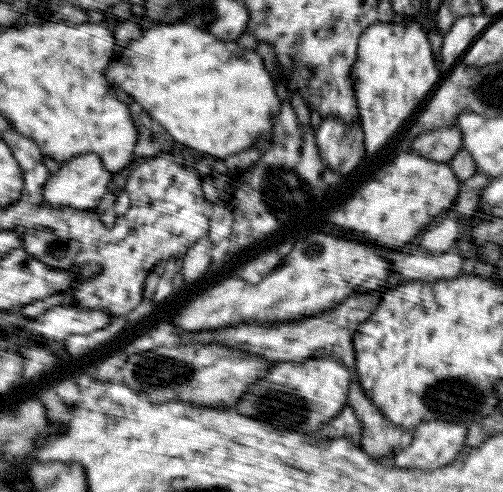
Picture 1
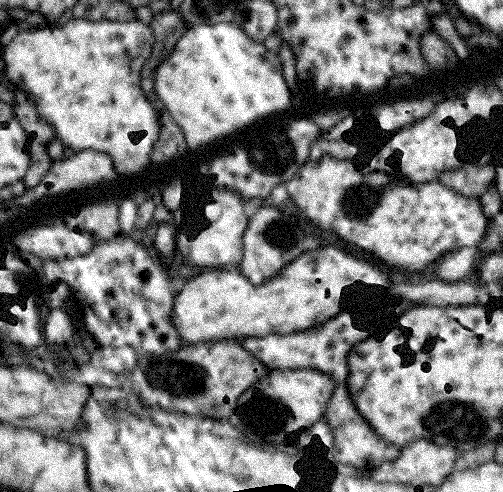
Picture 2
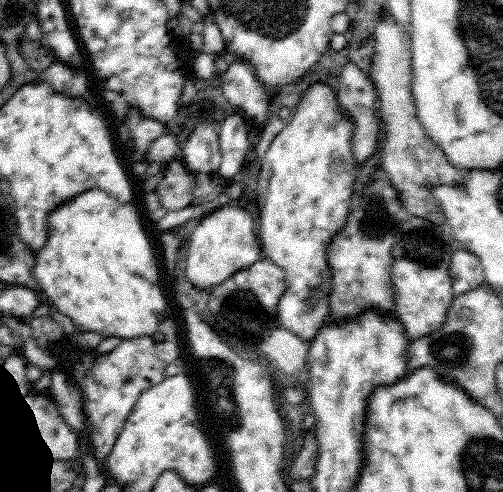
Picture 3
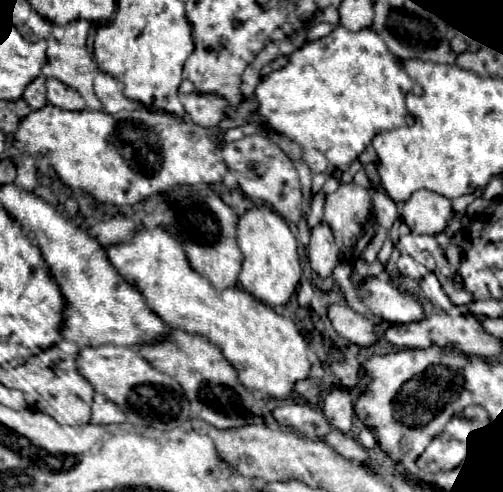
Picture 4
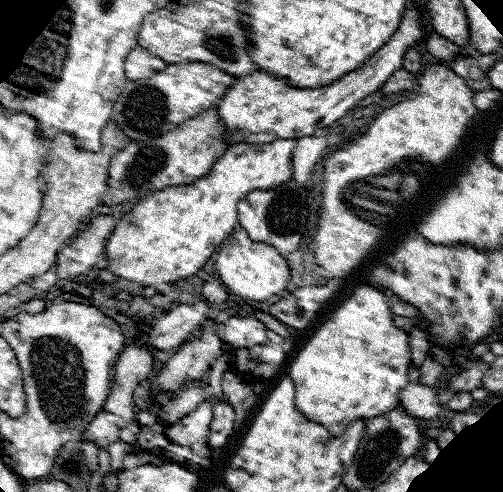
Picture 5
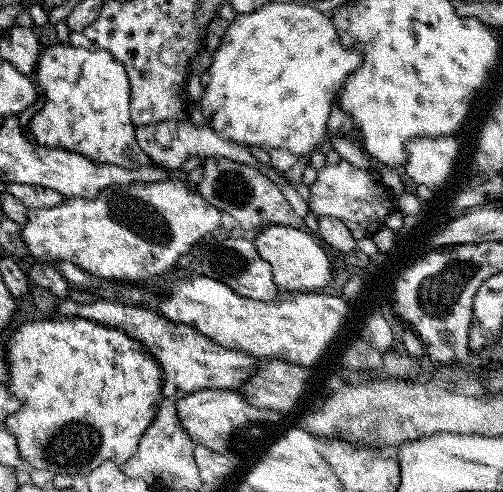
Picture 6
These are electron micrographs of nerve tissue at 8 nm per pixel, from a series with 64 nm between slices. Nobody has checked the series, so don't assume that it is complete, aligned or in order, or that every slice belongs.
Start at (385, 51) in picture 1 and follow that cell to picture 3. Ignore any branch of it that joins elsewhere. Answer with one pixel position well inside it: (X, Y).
(188, 420)

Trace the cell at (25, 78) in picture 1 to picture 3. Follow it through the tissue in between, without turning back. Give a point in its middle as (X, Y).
(49, 149)

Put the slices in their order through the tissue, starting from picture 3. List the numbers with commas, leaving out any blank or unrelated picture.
3, 5, 4, 6, 2, 1

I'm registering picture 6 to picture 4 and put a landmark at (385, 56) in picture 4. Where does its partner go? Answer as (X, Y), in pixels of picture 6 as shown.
(297, 18)

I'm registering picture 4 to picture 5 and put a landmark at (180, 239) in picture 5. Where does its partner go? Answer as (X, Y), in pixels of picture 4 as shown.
(269, 346)

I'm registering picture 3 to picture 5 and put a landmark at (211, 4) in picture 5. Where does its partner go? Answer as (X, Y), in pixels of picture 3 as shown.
(488, 369)

